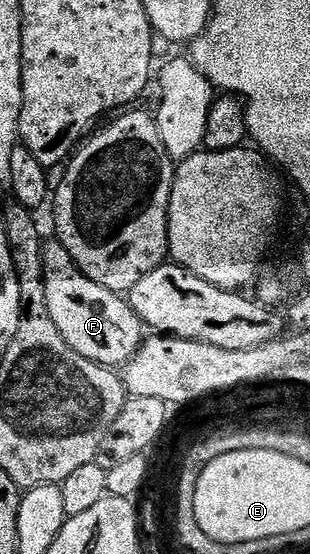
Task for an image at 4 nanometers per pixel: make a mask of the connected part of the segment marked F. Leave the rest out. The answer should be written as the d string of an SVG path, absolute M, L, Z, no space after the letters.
M59 239L44 241L42 275L44 276L44 302L54 327L62 339L78 355L99 365L123 367L136 356L146 340L146 326L138 314L128 306L121 294L110 291L90 279L74 263L70 251Z

